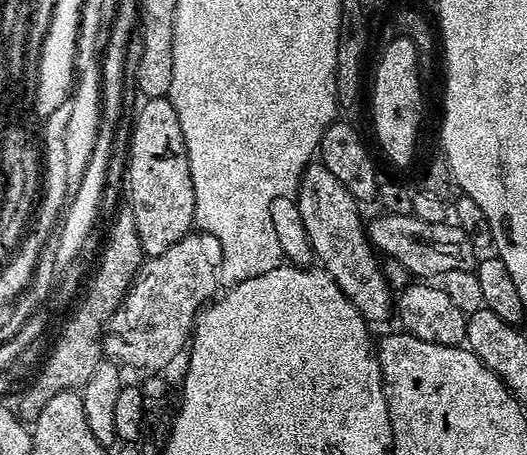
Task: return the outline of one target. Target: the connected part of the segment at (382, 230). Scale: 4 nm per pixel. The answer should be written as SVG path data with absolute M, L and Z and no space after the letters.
M410 212L383 213L367 223L366 231L379 253L396 260L416 278L440 278L450 270L471 272L478 263L478 249L455 222L422 222Z

